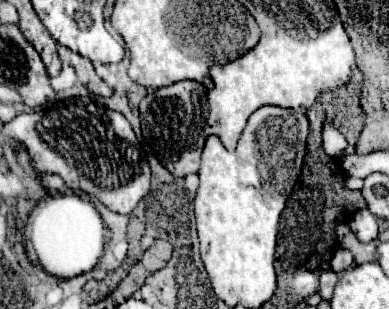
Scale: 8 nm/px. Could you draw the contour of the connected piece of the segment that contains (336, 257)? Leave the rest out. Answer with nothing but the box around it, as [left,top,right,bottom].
[331,248,353,274]

